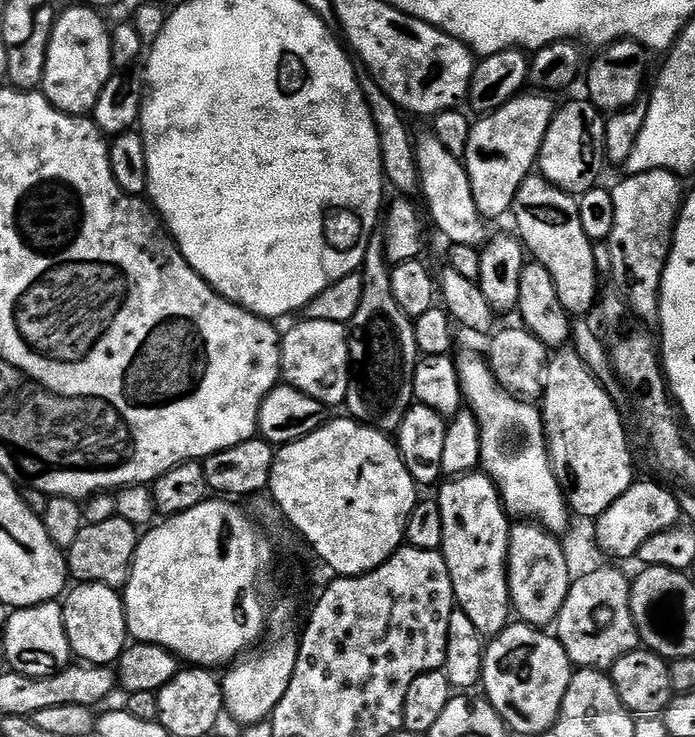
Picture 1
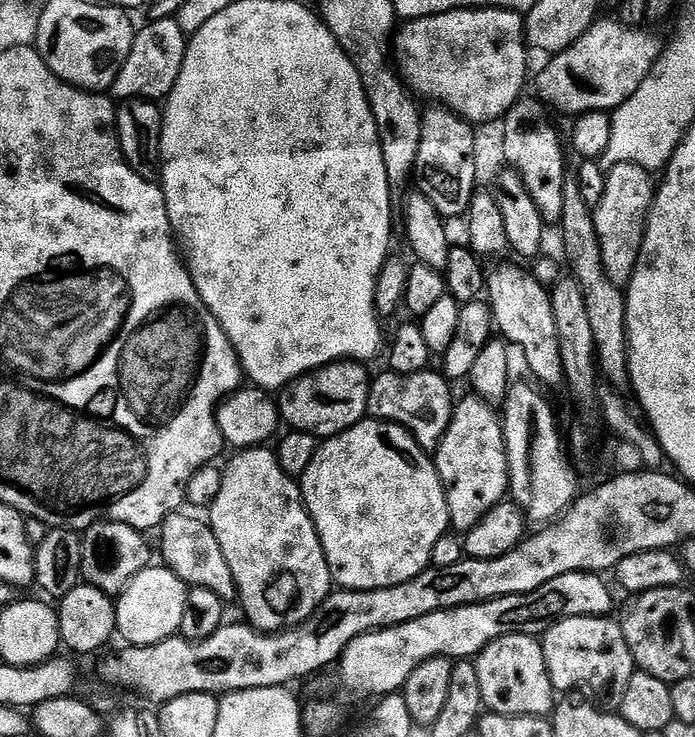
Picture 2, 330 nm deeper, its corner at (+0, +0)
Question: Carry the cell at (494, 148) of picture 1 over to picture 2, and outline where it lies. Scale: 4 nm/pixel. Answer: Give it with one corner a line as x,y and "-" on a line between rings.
597,19
596,23
566,50
555,53
552,60
540,72
536,80
539,99
549,109
569,112
572,118
583,116
586,112
611,113
650,74
662,51
661,41
656,41
640,26
625,26
615,19

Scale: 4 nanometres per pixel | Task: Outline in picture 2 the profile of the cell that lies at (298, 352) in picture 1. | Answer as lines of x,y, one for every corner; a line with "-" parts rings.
341,360
339,364
327,364
324,368
315,368
314,371
293,380
278,396
280,419
291,431
309,432
317,438
337,436
350,426
368,416
368,385
370,375
361,363

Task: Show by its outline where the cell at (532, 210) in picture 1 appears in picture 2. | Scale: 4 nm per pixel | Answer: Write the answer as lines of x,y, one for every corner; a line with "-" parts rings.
521,98
516,105
502,117
504,124
504,156
507,167
520,175
534,198
534,206
542,214
545,222
559,222
562,218
562,182
564,181
564,148
560,136
552,125
549,109
539,99

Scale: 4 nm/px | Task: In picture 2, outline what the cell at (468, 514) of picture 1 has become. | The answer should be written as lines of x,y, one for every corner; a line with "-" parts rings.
475,394
467,395
461,400
459,397
455,401
450,424
446,426
446,434
434,453
434,463
446,494
448,522
460,534
468,532
482,518
486,518
486,514
490,510
494,510
494,506
505,503
510,492
508,486
508,451
504,445
504,425
501,417
498,415
497,409
496,412
492,409
495,407
489,401
481,400

